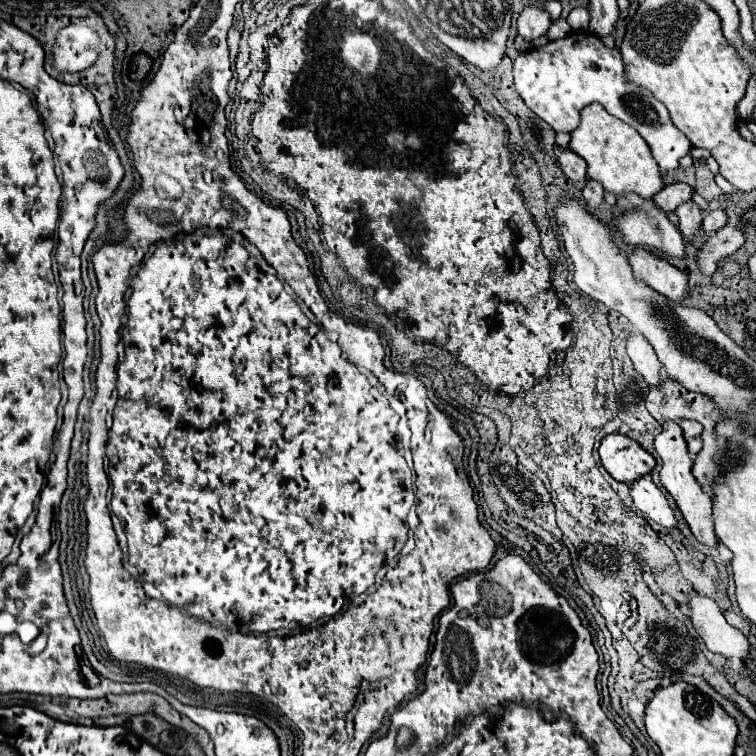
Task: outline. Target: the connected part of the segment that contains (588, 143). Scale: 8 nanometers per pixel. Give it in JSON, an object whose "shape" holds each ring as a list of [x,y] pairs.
{"shape":[[[598,103],[582,109],[580,125],[572,131],[570,149],[578,153],[588,163],[588,177],[602,183],[604,191],[614,193],[616,197],[636,193],[640,197],[652,199],[664,189],[664,181],[656,161],[650,157],[646,141],[624,121],[616,121],[606,109]]]}

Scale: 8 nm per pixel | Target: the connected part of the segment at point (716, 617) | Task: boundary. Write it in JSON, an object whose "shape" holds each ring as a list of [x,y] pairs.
{"shape":[[[692,593],[688,597],[688,607],[690,621],[710,651],[720,653],[724,657],[746,659],[750,649],[748,639],[738,629],[726,623],[714,599],[700,593]]]}

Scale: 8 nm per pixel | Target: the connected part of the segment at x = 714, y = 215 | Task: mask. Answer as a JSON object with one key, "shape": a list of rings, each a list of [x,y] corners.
{"shape":[[[716,209],[716,211],[710,211],[704,219],[702,219],[702,229],[710,235],[714,231],[718,231],[720,227],[724,227],[726,223],[726,213],[722,209]]]}

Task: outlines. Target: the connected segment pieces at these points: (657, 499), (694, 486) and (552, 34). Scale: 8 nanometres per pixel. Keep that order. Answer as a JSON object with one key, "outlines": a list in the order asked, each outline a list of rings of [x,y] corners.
{"outlines":[[[[644,475],[630,483],[630,495],[634,501],[634,507],[644,513],[654,523],[660,523],[664,527],[676,527],[674,511],[670,509],[666,497],[662,491],[652,483],[650,475]]],[[[666,421],[664,431],[660,435],[656,435],[654,439],[654,449],[662,459],[662,469],[660,469],[660,481],[666,487],[666,491],[674,497],[678,509],[684,515],[684,521],[688,523],[692,535],[706,547],[716,547],[718,545],[718,537],[712,529],[712,521],[710,521],[710,509],[712,509],[712,501],[710,495],[704,493],[702,485],[698,485],[696,477],[692,475],[692,459],[688,457],[688,449],[686,449],[686,441],[682,437],[682,429],[676,421]]],[[[558,19],[558,21],[554,21],[552,25],[550,25],[550,29],[548,29],[548,39],[550,41],[554,41],[554,39],[562,39],[562,37],[566,37],[570,33],[570,25],[564,21],[564,19]]]]}

